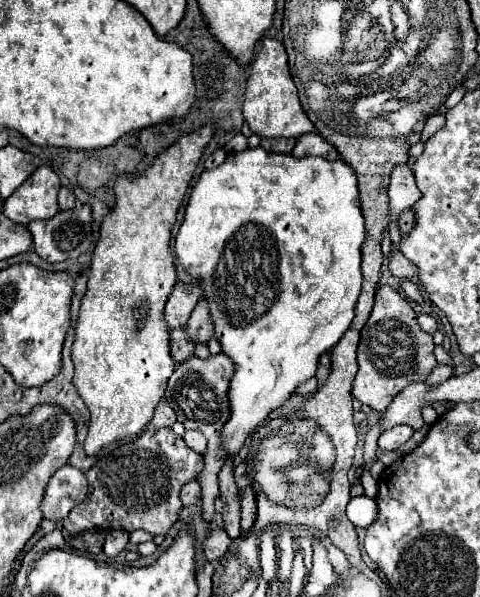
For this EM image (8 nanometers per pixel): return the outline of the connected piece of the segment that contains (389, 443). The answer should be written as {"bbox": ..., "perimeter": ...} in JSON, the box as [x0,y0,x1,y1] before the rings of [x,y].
{"bbox":[377,425,413,451],"perimeter":[[[397,425],[397,427],[391,427],[387,431],[383,431],[379,435],[379,441],[377,445],[385,451],[385,449],[399,449],[409,437],[413,435],[413,429],[409,425]]]}

